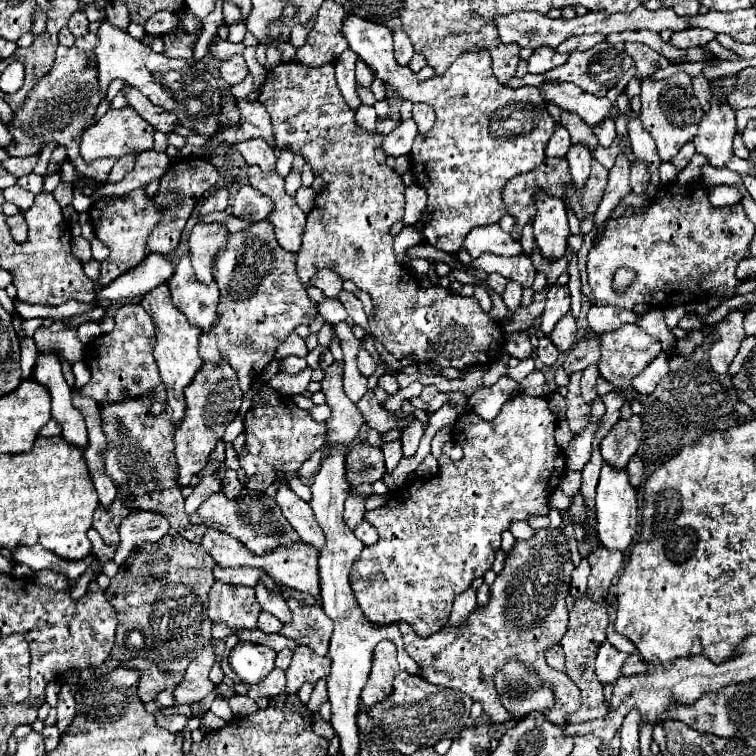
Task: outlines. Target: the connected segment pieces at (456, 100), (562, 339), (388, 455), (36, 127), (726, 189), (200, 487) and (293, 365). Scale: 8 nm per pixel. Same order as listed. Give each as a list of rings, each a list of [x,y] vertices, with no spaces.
[[[349,15],[343,23],[343,35],[349,43],[349,49],[355,51],[359,55],[359,59],[363,59],[375,71],[375,75],[379,79],[383,79],[385,83],[389,83],[403,99],[423,101],[427,105],[433,105],[433,109],[437,113],[435,125],[425,135],[417,135],[415,143],[413,143],[413,151],[409,155],[411,173],[415,175],[415,183],[429,193],[427,211],[423,213],[423,217],[415,225],[415,229],[435,249],[441,249],[441,251],[453,253],[453,255],[459,253],[463,239],[467,237],[467,233],[471,229],[493,225],[507,213],[505,205],[503,205],[503,195],[501,195],[505,181],[509,181],[513,175],[527,173],[527,171],[539,167],[545,159],[545,145],[555,131],[555,121],[549,115],[539,89],[537,87],[509,89],[509,87],[497,83],[497,79],[491,71],[489,51],[463,53],[461,57],[455,59],[455,63],[447,69],[447,73],[443,77],[419,81],[409,67],[401,67],[395,61],[393,37],[385,25]]]
[[[565,315],[553,329],[553,333],[549,335],[549,339],[555,343],[555,347],[561,353],[567,353],[575,341],[577,341],[577,325],[575,325],[575,317],[573,315]]]
[[[397,439],[397,441],[391,441],[391,443],[385,443],[383,447],[383,453],[385,453],[385,465],[387,465],[387,471],[393,471],[397,465],[399,465],[399,461],[401,461],[401,439]]]
[[[57,47],[51,71],[29,91],[23,109],[13,111],[13,119],[7,123],[13,143],[9,143],[5,151],[11,157],[31,157],[39,155],[49,141],[55,141],[67,147],[67,159],[79,171],[79,143],[73,143],[73,129],[95,123],[95,111],[101,101],[103,93],[97,83],[97,69],[91,65],[89,55],[77,47]]]
[[[719,185],[714,187],[709,193],[709,201],[713,207],[725,207],[725,205],[735,205],[743,199],[741,191],[735,185]]]
[[[219,475],[203,477],[203,479],[197,483],[197,487],[193,489],[193,493],[185,499],[185,511],[187,511],[187,515],[195,513],[197,507],[199,507],[209,495],[219,493],[219,491],[221,491],[221,479],[219,479]]]
[[[287,357],[287,359],[283,359],[281,363],[279,363],[279,371],[281,373],[289,373],[289,375],[295,375],[295,373],[301,373],[303,369],[307,367],[307,361],[305,361],[305,357]]]

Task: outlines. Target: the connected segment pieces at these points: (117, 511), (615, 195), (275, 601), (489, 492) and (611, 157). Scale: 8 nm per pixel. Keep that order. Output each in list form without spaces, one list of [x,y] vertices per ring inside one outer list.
[[[117,495],[117,499],[113,501],[109,511],[103,511],[101,507],[97,507],[95,511],[95,521],[93,527],[99,531],[99,535],[105,539],[107,545],[117,545],[119,543],[119,535],[117,535],[117,527],[121,523],[121,519],[125,519],[131,511],[125,507],[125,499],[121,499]]]
[[[619,157],[617,165],[609,171],[609,185],[603,195],[603,201],[599,205],[599,211],[593,215],[595,231],[603,231],[605,223],[611,215],[611,211],[621,203],[623,197],[631,193],[631,183],[629,183],[629,165],[625,163],[625,157]]]
[[[257,583],[257,587],[253,587],[253,589],[255,589],[257,601],[259,601],[259,605],[263,607],[263,611],[273,613],[281,623],[289,623],[289,621],[291,621],[291,611],[289,611],[285,599],[283,599],[279,593],[269,591],[269,589],[267,589],[265,585],[261,585],[261,583]]]
[[[517,395],[501,407],[493,421],[483,421],[477,413],[465,411],[455,425],[455,435],[463,447],[463,459],[451,461],[441,455],[439,473],[435,477],[415,479],[411,481],[413,485],[403,485],[387,497],[383,507],[365,513],[365,519],[379,532],[379,541],[365,547],[359,561],[353,563],[351,589],[371,623],[385,625],[405,621],[419,637],[429,637],[445,627],[453,599],[461,591],[467,591],[473,579],[483,577],[493,567],[495,553],[501,549],[501,533],[507,531],[513,521],[549,515],[547,497],[557,489],[561,469],[565,469],[563,451],[553,437],[555,427],[557,417],[553,419],[553,411],[545,397]]]
[[[615,139],[609,147],[597,147],[597,151],[593,151],[593,157],[603,165],[603,167],[607,167],[607,169],[611,169],[613,165],[615,165],[615,161],[617,161],[617,157],[621,155],[621,149],[625,147],[625,143],[621,141],[621,139]]]

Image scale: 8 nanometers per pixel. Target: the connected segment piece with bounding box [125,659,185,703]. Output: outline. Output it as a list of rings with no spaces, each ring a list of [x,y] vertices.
[[[141,659],[141,663],[125,663],[125,667],[137,667],[143,671],[143,677],[139,681],[139,697],[141,701],[155,701],[157,695],[169,687],[177,687],[177,683],[181,683],[185,671],[179,671],[177,675],[165,675],[165,671],[161,671],[153,661],[149,659]]]

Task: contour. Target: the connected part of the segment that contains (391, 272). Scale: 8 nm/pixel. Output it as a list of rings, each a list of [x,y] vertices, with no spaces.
[[[299,61],[279,63],[269,69],[267,81],[263,85],[259,101],[267,107],[271,115],[277,147],[289,145],[295,153],[303,153],[305,161],[311,163],[315,175],[325,179],[325,187],[315,199],[315,207],[307,215],[307,225],[303,233],[303,245],[297,253],[297,275],[301,283],[309,285],[311,277],[319,269],[333,269],[343,279],[351,279],[361,291],[367,291],[375,305],[375,315],[369,317],[371,335],[377,337],[391,355],[401,359],[407,353],[415,353],[417,359],[439,363],[439,367],[469,367],[469,365],[489,365],[497,361],[503,353],[503,329],[479,307],[475,297],[461,297],[443,287],[422,287],[406,267],[395,261],[393,239],[389,229],[395,221],[403,219],[405,209],[405,185],[401,177],[389,169],[379,167],[375,161],[375,139],[371,133],[363,131],[355,123],[355,111],[345,103],[337,81],[335,67],[323,65],[319,69],[307,67]]]

